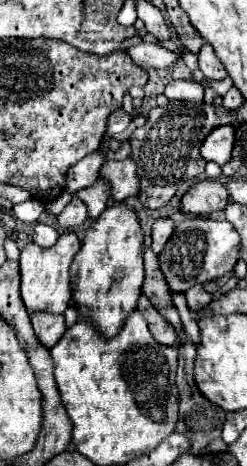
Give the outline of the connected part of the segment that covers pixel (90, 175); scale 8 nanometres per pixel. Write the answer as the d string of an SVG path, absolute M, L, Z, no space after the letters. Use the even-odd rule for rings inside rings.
M100 151L80 159L72 169L68 169L66 173L66 191L70 191L72 195L80 189L86 189L90 187L98 175L100 175L100 167L104 163L104 157Z

